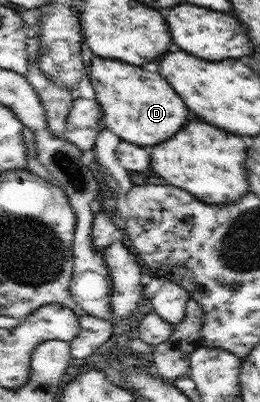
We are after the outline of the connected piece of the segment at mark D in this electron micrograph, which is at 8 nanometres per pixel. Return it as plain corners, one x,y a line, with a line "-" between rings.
97,55
88,70
96,100
106,116
106,127
125,142
150,149
173,138
193,115
159,72
145,71
142,67

